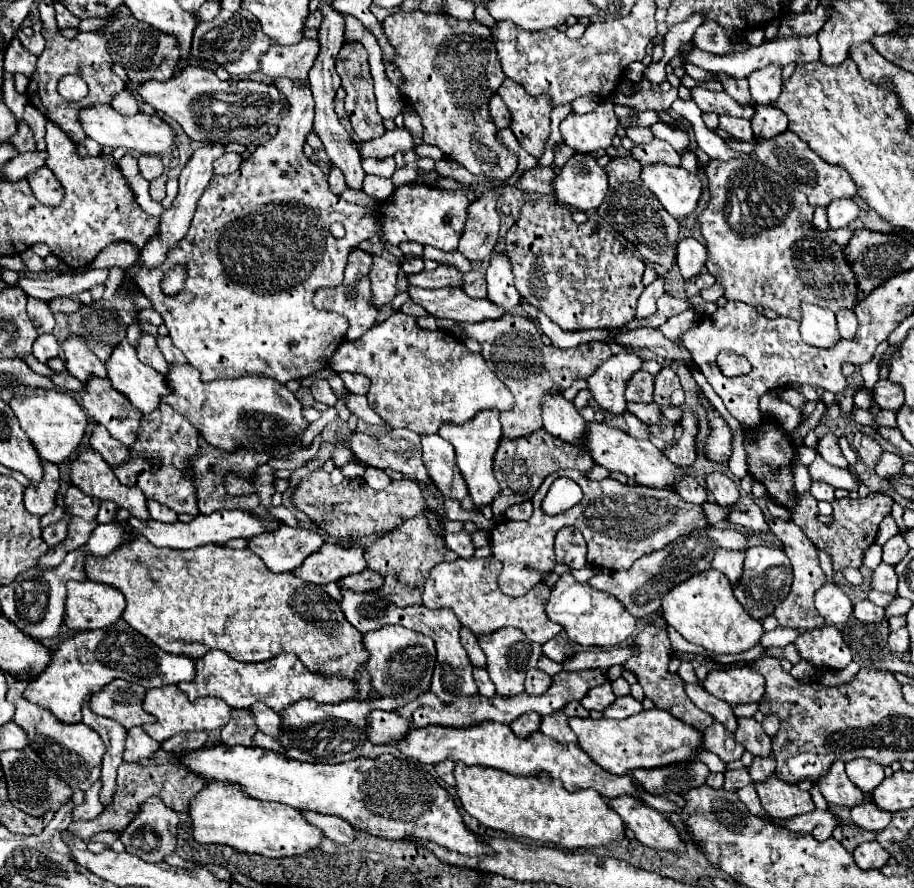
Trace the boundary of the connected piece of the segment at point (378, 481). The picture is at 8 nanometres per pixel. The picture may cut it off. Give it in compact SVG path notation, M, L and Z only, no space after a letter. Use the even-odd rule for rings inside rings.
M367 467L363 480L365 480L371 488L375 488L375 490L383 490L385 486L389 486L389 484L391 484L391 480L393 480L393 478L391 478L391 476L389 476L389 474L384 470Z

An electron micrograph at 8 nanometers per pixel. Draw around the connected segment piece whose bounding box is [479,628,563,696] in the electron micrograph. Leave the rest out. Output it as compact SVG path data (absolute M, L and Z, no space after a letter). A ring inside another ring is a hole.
M501 628L501 630L495 630L489 636L481 636L479 646L485 652L487 672L491 676L491 682L495 684L499 696L517 696L517 694L521 694L525 674L527 674L529 668L539 668L539 670L543 670L543 672L547 672L551 676L563 670L561 664L545 658L543 652L541 652L541 646L527 640L525 634L521 630L517 630L517 628Z

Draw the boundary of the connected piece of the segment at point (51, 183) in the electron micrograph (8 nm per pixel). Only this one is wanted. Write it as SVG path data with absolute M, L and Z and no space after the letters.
M41 166L41 168L35 168L29 176L29 186L35 194L35 198L45 204L45 206L57 206L61 204L65 192L63 192L63 186L61 182L53 176L53 172L47 168L47 166Z

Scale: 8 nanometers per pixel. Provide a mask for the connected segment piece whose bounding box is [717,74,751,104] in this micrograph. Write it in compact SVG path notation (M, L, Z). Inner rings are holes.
M717 76L717 80L723 84L725 92L737 100L739 104L751 104L751 94L749 94L749 84L747 80L737 80L733 76Z

